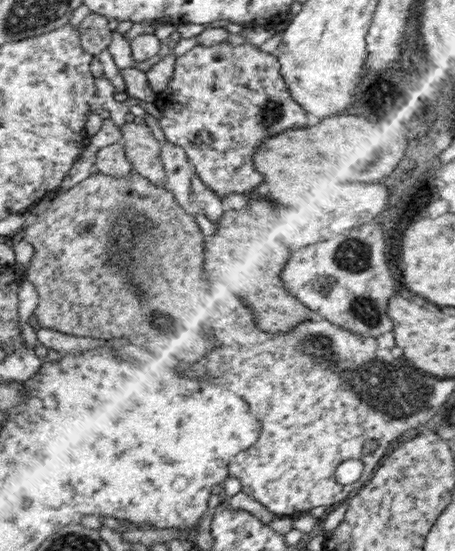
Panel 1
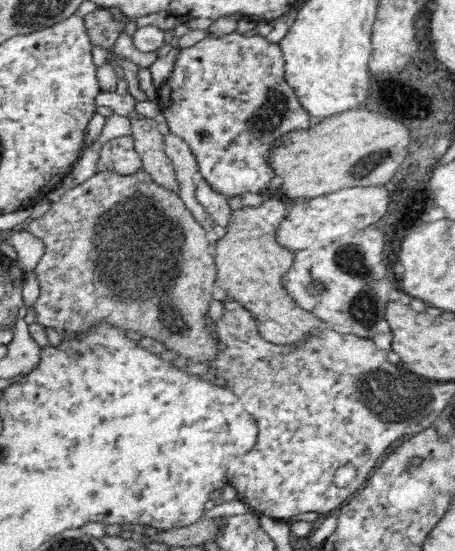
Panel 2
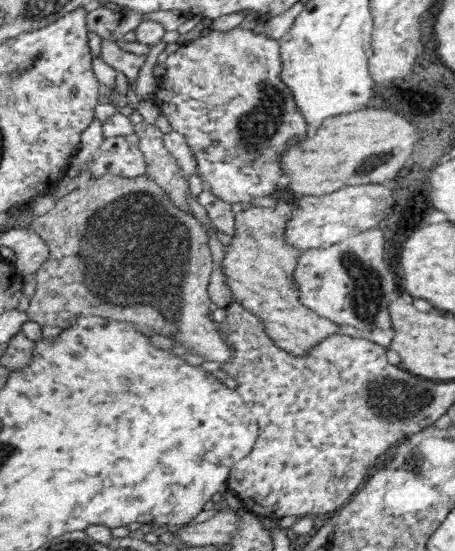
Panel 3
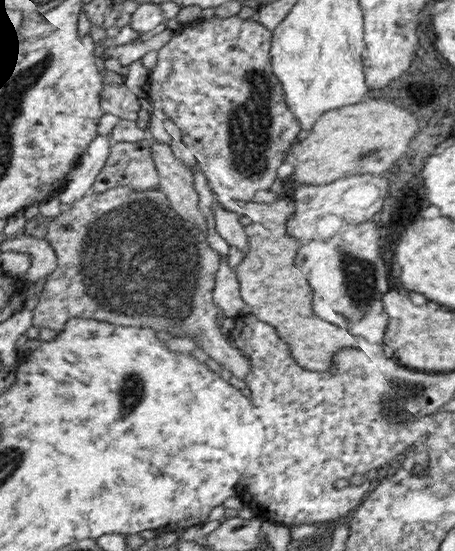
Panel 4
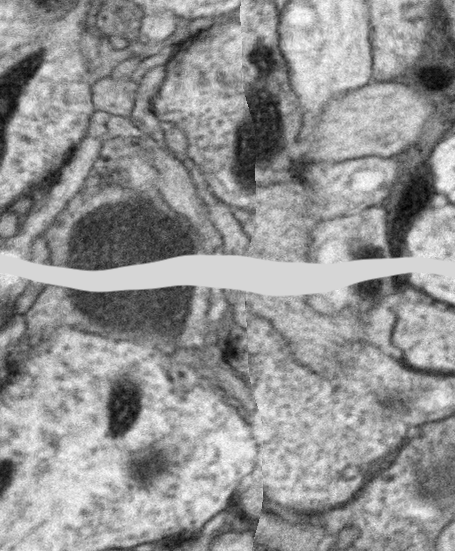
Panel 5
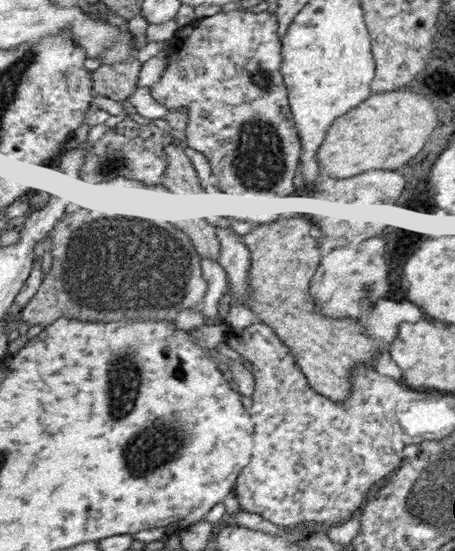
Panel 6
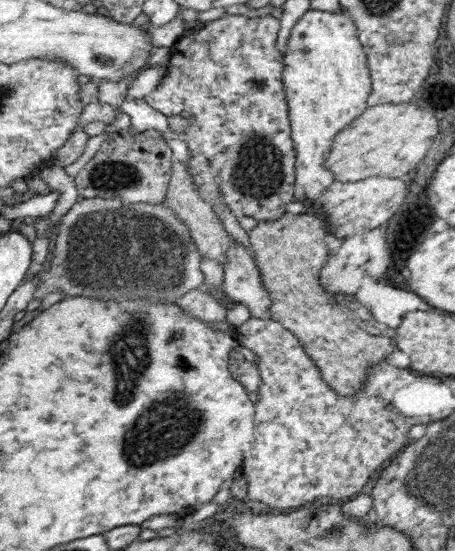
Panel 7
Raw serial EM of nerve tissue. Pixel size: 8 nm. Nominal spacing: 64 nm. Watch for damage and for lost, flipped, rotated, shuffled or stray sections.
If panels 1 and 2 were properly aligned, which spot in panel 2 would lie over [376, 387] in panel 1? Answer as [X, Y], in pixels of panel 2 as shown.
[372, 391]

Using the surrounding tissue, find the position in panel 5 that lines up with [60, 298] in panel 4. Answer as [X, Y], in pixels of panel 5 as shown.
[53, 310]

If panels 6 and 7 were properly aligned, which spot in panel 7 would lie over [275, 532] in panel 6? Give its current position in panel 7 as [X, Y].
[278, 515]

